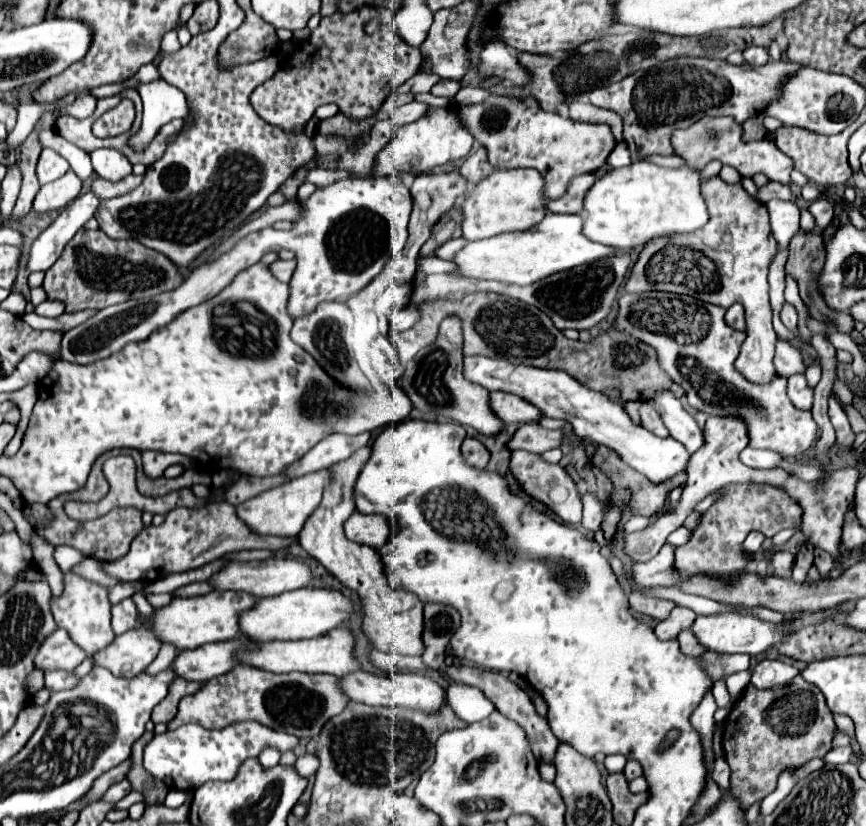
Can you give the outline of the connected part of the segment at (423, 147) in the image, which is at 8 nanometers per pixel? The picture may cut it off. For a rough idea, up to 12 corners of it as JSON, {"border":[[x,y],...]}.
{"border":[[455,108],[395,130],[375,176],[421,174],[467,156]]}

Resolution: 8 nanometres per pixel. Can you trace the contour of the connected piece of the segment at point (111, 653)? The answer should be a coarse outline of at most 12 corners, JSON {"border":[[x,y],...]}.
{"border":[[129,630],[95,654],[95,664],[131,678],[161,648],[151,630]]}

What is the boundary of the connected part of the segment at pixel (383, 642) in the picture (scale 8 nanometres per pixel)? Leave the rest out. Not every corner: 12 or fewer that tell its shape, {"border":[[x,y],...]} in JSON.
{"border":[[371,448],[337,482],[299,544],[363,600],[377,650],[421,656],[423,604],[387,582],[379,550],[349,540],[355,482]]}

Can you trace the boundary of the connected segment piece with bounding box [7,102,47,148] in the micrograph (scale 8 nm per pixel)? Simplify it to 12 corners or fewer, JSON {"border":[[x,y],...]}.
{"border":[[15,104],[17,126],[7,136],[19,148],[47,110],[47,104]]}

